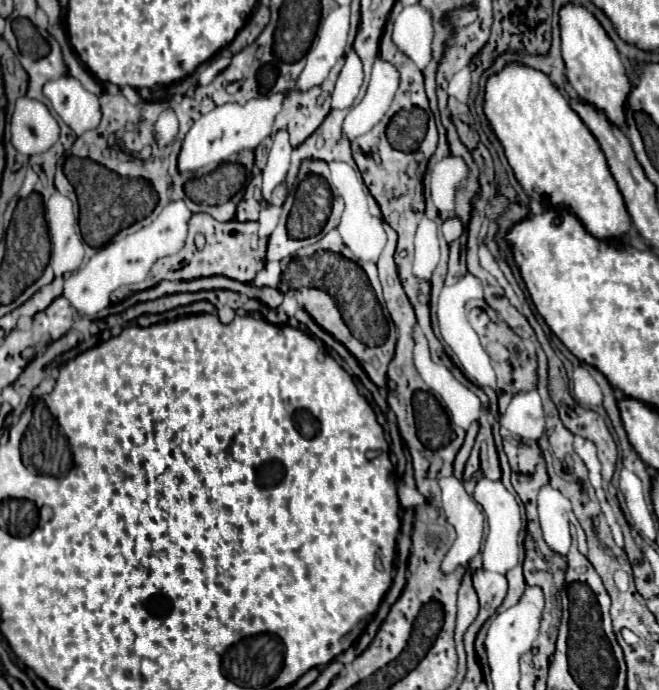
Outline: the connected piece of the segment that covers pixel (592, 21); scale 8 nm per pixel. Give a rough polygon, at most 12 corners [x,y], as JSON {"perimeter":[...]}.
{"perimeter":[[584,5],[560,9],[566,77],[610,123],[624,123],[628,77]]}

